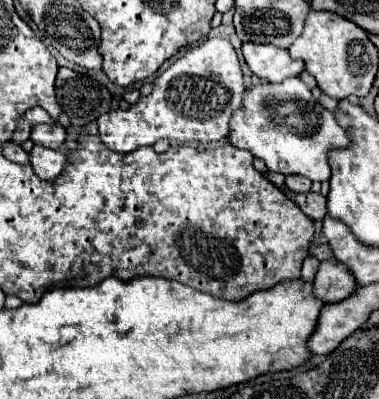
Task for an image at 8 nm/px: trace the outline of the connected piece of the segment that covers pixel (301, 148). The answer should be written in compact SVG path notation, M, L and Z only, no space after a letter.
M287 78L279 84L265 82L247 90L243 106L233 114L229 140L237 148L245 148L255 158L261 158L273 172L285 176L301 174L319 182L331 176L327 152L351 146L351 138L337 124L333 112L323 108L299 78Z

